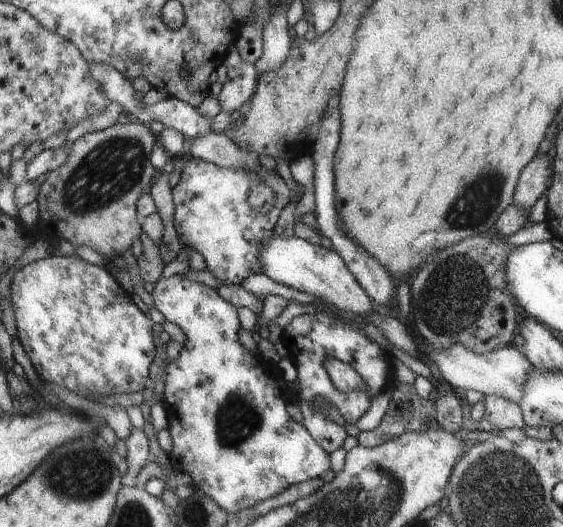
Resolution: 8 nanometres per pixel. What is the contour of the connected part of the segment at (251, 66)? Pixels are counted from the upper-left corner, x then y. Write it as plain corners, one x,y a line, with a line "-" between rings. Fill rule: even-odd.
237,47
229,53
225,67
227,67
229,77
223,83
219,99
221,99
223,111
233,111
233,109
239,111
257,93
257,87
261,81
261,71
255,63
245,61

